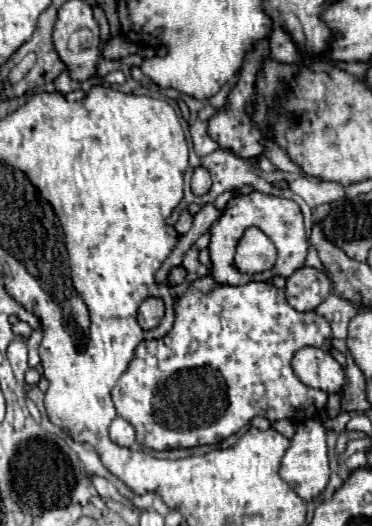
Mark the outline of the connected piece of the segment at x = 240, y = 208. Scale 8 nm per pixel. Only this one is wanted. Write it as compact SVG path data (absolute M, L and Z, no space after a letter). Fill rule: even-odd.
M233 192L233 198L227 202L227 208L211 224L209 234L211 234L209 258L211 258L211 264L213 264L211 266L213 278L215 278L217 284L229 284L229 286L243 286L243 284L253 282L253 280L265 280L267 282L273 276L287 278L303 266L307 250L309 250L304 219L297 202L287 200L287 198L279 198L279 196L271 196L271 194L263 194L263 192L251 192L251 194ZM249 226L257 226L259 230L263 230L273 240L273 244L277 248L277 264L271 270L261 272L261 274L241 274L233 266L233 256L235 256L237 242L241 240L243 232Z

